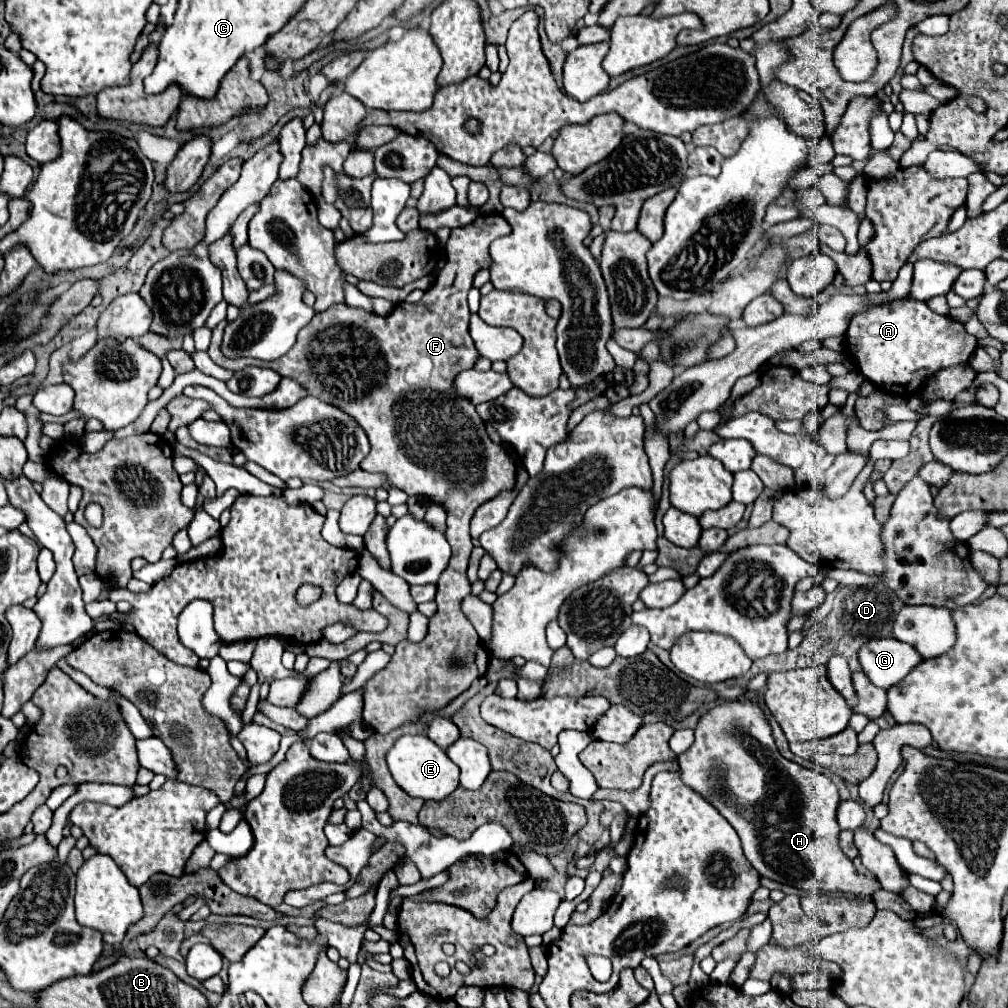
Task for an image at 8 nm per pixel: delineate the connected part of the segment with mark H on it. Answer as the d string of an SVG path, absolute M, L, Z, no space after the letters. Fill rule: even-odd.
M724 701L714 709L706 711L696 725L694 743L682 755L678 755L678 765L682 783L702 795L706 801L712 801L720 815L726 817L726 821L736 829L746 859L754 865L756 871L760 871L762 877L804 891L840 891L856 897L872 897L880 889L880 883L874 877L866 877L856 871L852 861L842 853L838 845L840 827L836 823L836 809L840 799L836 785L826 775L814 769L800 767L798 763L792 763L778 753L768 717L756 701ZM768 797L778 799L778 813L756 813Z

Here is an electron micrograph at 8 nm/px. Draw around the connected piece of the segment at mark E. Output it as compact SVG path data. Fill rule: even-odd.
M402 735L386 753L386 761L394 781L408 793L420 799L446 799L458 787L460 769L452 759L426 735Z

